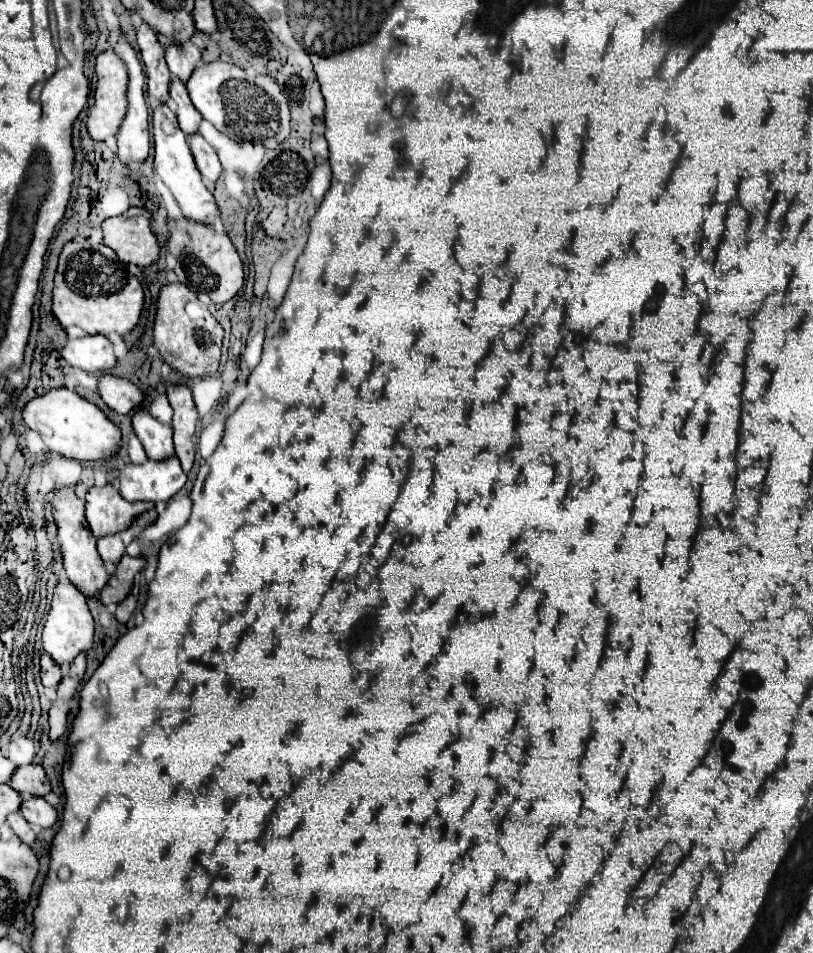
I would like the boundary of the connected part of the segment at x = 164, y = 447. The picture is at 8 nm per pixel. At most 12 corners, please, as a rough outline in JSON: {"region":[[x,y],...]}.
{"region":[[147,410],[133,416],[133,430],[151,460],[175,454],[173,428]]}

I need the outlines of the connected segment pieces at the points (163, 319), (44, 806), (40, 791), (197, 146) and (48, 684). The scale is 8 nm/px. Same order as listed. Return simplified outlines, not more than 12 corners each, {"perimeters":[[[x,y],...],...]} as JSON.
{"perimeters":[[[185,284],[161,288],[153,336],[183,376],[219,372],[223,328]],[[25,798],[21,814],[33,826],[53,828],[57,810],[43,798]],[[39,764],[19,766],[11,778],[17,792],[45,796],[51,784]],[[201,134],[189,136],[189,148],[203,178],[221,176],[217,152]],[[41,656],[45,688],[57,688],[63,674],[51,656]]]}

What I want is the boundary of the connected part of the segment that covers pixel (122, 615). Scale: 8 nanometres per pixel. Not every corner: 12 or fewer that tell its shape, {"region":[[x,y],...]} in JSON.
{"region":[[139,586],[117,606],[115,618],[127,624],[139,596]]}

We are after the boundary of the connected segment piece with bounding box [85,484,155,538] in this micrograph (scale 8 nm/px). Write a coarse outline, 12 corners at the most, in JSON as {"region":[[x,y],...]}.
{"region":[[115,486],[89,488],[85,518],[95,538],[129,528],[153,502],[127,502]]}

